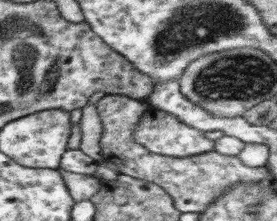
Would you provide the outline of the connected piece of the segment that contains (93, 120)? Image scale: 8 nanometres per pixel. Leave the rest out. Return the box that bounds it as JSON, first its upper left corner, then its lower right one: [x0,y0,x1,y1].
[69,103,104,162]

